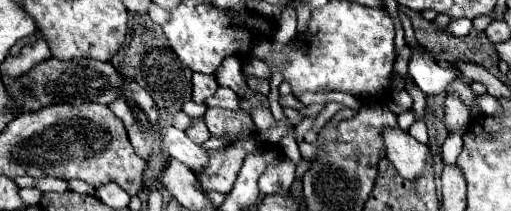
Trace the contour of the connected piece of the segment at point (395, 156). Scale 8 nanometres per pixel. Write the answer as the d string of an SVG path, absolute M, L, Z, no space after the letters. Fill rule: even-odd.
M384 128L382 138L386 158L396 166L400 176L408 180L418 178L422 174L426 158L430 156L430 148L400 128Z

